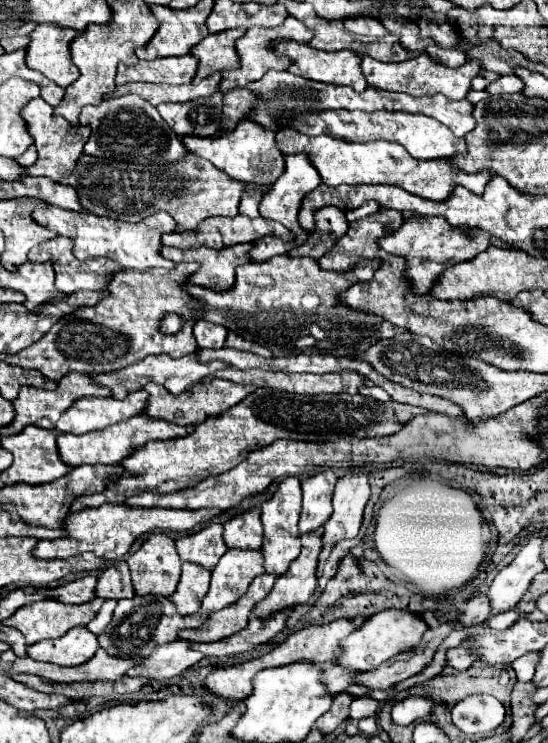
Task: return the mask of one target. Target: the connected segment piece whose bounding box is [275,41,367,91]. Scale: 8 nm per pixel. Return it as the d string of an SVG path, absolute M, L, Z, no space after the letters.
M281 41L275 45L275 53L289 57L291 65L287 71L305 79L333 85L349 85L355 91L363 91L367 87L355 51L327 53L297 41Z

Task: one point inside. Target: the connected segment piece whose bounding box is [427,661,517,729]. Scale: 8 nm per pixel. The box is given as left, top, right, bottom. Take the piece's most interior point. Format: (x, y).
(450, 686)

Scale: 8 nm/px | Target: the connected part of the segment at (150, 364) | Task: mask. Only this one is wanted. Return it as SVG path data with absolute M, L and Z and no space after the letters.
M149 355L147 359L139 361L139 363L133 363L131 367L125 367L123 371L113 371L113 373L107 373L107 375L91 375L95 379L95 383L105 383L105 387L111 391L111 397L113 399L123 399L127 397L127 393L131 391L139 391L145 383L153 381L157 385L163 385L167 391L171 391L173 395L179 395L183 393L187 387L199 383L203 377L209 377L213 375L215 371L227 367L225 363L219 363L219 361L213 361L213 363L197 363L195 361L195 355L187 355L187 357L181 357L181 359L171 359L167 355Z

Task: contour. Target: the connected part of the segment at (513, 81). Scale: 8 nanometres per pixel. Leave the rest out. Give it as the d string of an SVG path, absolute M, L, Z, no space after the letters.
M501 75L501 77L497 77L497 79L487 87L487 93L489 93L489 95L521 93L521 91L523 91L523 83L519 83L519 79L513 77L513 75Z

